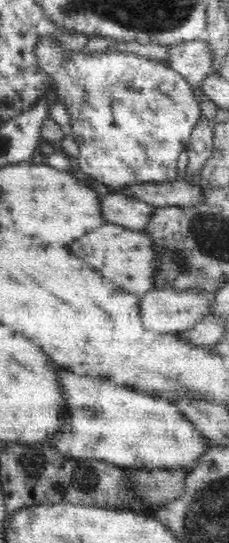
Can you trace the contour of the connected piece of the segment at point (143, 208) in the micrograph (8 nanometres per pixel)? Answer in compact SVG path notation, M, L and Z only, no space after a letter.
M117 190L100 199L104 222L112 222L124 228L130 228L131 231L144 230L152 219L154 209L154 206L138 198L124 196Z

